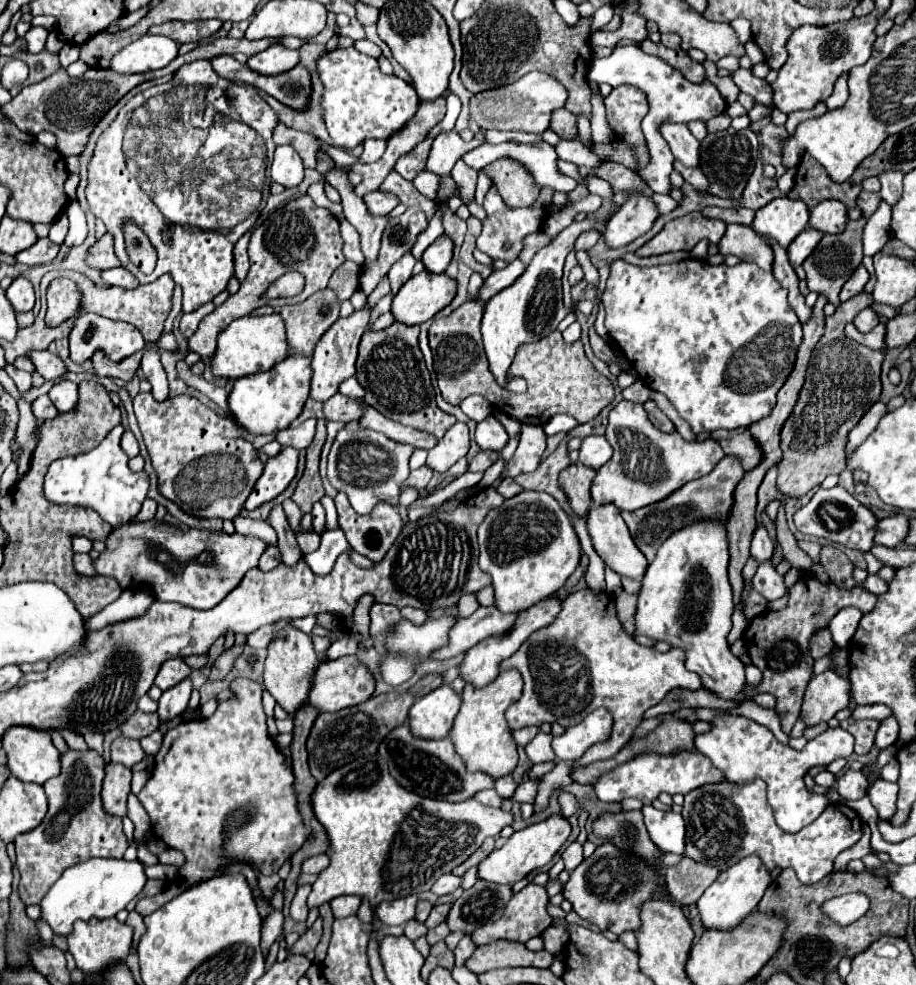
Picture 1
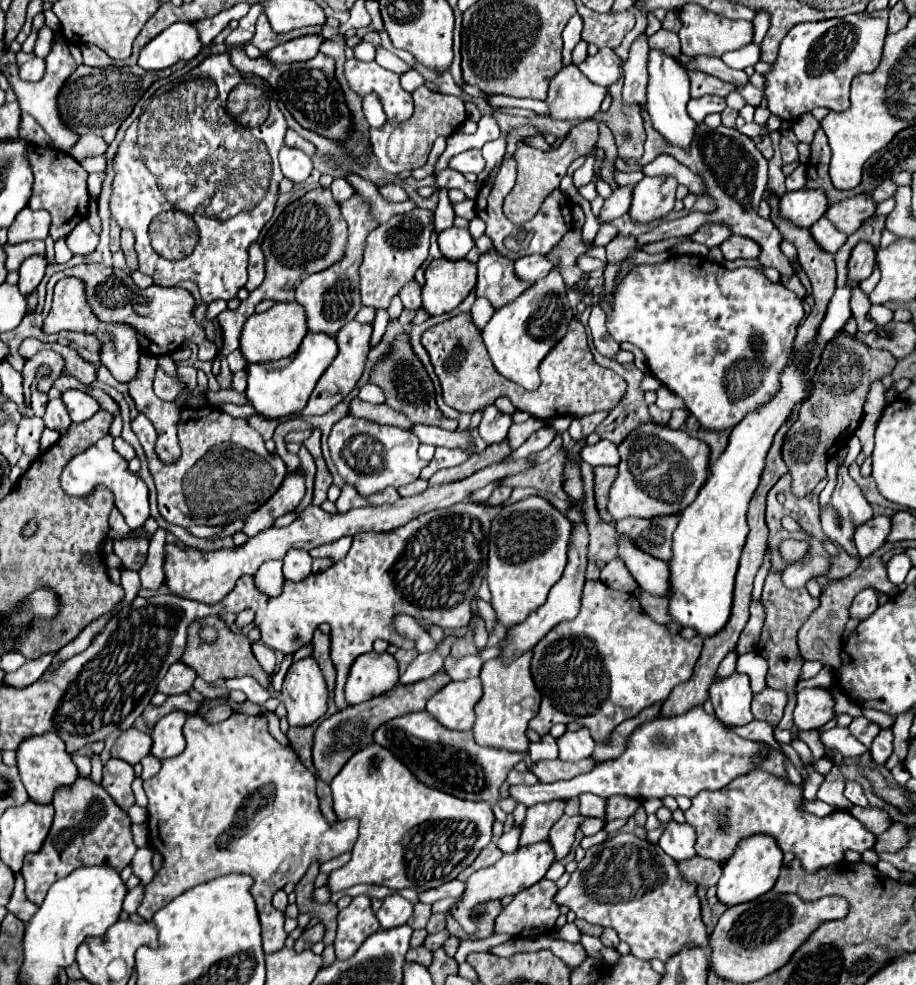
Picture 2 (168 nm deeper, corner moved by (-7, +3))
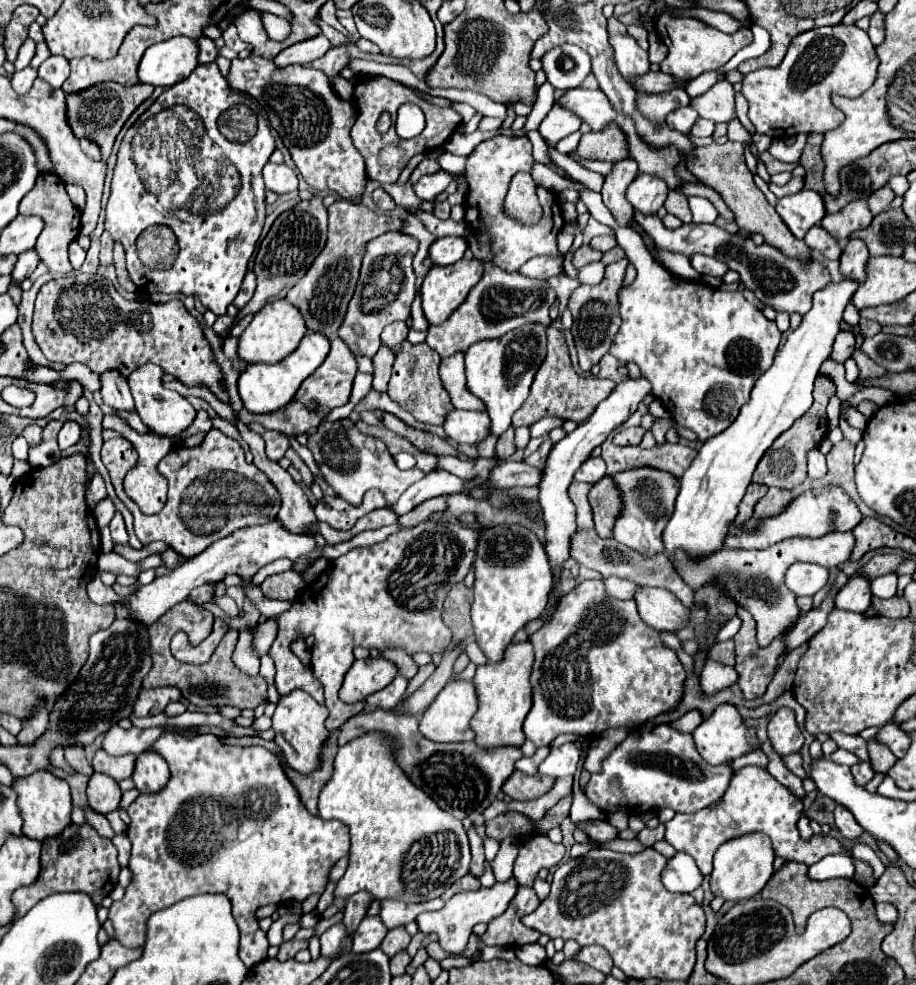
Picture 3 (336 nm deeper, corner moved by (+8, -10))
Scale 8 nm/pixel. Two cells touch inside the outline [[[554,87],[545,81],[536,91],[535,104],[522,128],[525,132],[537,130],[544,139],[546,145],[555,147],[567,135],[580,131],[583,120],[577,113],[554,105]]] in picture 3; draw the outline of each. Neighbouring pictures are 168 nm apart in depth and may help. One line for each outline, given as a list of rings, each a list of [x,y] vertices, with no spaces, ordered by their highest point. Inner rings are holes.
[[[545,81],[536,91],[535,104],[532,105],[531,113],[527,116],[527,121],[522,128],[525,132],[539,129],[541,121],[545,119],[549,111],[554,107],[554,87]]]
[[[555,104],[552,108],[545,119],[541,121],[537,131],[539,131],[546,145],[554,148],[567,135],[580,131],[579,127],[584,122],[577,113],[566,109],[566,107]]]

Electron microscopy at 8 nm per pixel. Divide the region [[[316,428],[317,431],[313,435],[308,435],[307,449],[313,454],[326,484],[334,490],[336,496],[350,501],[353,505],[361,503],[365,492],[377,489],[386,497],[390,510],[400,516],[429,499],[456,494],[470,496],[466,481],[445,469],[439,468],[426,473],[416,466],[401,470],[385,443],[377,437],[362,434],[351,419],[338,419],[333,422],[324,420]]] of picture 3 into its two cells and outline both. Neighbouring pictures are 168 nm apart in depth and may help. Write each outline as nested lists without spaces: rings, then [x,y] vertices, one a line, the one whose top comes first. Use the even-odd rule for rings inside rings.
[[[344,418],[338,421],[327,421],[316,427],[313,435],[308,435],[307,449],[311,451],[322,479],[326,481],[336,496],[359,505],[365,492],[377,489],[386,497],[388,505],[398,501],[408,487],[425,477],[426,472],[416,467],[401,470],[390,455],[381,439],[362,434],[351,419]]]
[[[439,468],[426,473],[420,481],[413,483],[401,494],[398,501],[389,505],[389,508],[400,516],[429,499],[456,494],[470,496],[470,490],[466,488],[466,481]]]

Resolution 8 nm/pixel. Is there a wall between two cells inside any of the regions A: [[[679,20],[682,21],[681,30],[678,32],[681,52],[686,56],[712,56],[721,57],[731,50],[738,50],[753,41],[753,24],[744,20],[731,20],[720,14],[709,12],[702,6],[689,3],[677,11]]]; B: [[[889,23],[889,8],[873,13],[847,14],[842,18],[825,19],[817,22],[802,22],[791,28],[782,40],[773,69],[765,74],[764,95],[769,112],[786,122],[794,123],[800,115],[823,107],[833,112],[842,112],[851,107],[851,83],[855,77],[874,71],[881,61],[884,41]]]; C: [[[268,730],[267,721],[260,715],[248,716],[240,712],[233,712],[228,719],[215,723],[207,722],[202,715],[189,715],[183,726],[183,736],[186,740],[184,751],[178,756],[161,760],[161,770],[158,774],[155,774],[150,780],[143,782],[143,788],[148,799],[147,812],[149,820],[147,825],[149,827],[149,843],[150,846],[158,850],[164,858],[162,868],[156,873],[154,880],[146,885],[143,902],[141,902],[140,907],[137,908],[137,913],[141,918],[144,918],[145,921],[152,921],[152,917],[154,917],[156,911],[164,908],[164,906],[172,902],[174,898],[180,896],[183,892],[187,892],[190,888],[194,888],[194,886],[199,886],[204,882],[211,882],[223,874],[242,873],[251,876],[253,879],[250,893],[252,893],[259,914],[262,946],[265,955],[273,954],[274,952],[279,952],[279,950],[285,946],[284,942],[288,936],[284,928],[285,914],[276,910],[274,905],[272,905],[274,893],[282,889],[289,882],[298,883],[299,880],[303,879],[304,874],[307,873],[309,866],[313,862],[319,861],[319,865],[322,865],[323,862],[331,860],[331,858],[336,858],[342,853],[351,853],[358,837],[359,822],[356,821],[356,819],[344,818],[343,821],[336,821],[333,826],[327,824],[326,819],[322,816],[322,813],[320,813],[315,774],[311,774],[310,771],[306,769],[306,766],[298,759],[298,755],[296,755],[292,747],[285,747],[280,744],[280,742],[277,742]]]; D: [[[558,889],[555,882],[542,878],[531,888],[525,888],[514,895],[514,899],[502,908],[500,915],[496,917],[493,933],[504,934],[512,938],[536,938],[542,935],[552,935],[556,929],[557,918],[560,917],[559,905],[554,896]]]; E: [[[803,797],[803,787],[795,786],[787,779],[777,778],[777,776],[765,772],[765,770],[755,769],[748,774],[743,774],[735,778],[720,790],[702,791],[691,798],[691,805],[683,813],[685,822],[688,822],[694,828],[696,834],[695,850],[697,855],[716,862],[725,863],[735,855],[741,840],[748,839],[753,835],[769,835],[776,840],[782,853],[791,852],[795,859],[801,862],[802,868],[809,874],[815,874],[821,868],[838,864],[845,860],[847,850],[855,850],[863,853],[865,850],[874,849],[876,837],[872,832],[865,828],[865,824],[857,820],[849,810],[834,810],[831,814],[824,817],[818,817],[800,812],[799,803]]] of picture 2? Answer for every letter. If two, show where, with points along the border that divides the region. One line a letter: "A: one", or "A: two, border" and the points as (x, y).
A: one
B: one
C: one
D: one
E: one

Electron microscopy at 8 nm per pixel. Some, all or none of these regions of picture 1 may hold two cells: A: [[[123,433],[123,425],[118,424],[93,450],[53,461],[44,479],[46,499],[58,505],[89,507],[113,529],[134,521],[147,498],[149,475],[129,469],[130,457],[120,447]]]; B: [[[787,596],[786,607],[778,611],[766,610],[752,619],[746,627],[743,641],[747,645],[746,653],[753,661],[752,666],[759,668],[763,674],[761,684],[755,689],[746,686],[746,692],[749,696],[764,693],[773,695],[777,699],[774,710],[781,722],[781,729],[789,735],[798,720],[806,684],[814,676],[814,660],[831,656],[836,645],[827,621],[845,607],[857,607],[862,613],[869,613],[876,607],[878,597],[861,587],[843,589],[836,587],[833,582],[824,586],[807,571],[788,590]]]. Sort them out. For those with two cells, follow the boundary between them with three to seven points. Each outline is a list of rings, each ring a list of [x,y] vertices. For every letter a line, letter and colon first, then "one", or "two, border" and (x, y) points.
A: one
B: two, border (826, 625), (823, 624), (819, 627), (809, 638), (809, 654), (813, 660)

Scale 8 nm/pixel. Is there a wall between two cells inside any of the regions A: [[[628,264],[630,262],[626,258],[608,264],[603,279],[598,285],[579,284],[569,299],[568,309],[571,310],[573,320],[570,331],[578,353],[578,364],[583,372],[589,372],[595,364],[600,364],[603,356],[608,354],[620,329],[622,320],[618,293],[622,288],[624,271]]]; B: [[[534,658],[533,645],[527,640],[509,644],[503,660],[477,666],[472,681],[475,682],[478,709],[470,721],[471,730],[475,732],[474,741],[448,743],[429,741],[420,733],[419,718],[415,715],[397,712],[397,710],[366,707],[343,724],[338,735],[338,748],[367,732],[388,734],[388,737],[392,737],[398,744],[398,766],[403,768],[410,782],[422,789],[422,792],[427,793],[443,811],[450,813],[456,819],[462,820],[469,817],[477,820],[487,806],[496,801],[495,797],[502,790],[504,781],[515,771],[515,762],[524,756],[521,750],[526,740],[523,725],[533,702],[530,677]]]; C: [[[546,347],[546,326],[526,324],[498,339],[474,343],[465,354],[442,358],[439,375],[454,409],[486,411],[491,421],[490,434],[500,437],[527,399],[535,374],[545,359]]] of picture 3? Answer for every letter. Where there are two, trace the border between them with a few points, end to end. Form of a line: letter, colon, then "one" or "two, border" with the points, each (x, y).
A: one
B: two, border (473, 742), (484, 748), (501, 747), (503, 745), (520, 747)
C: two, border (464, 354), (465, 386), (483, 404), (486, 410)

